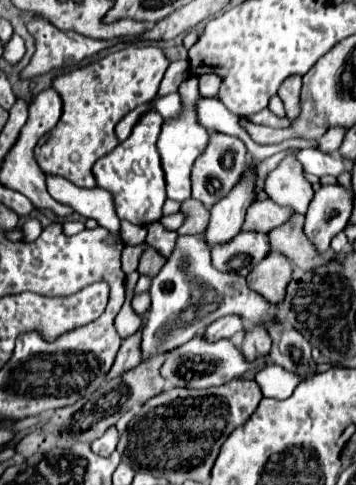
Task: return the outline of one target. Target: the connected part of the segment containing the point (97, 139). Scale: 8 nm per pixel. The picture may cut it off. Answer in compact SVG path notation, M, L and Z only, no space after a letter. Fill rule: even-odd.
M127 47L91 65L63 73L53 79L53 89L63 97L61 121L39 139L35 159L45 175L59 175L77 187L97 187L93 177L93 163L113 151L119 141L115 125L137 105L151 101L157 95L159 83L169 67L167 57L159 47Z

